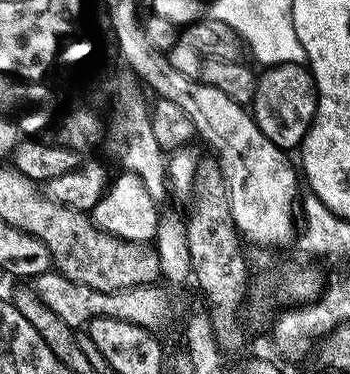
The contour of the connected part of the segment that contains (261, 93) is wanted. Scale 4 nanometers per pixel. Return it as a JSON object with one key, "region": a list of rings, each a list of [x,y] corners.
{"region":[[[290,65],[262,70],[251,104],[251,114],[259,129],[275,146],[282,149],[300,148],[317,115],[317,86],[308,66]]]}

